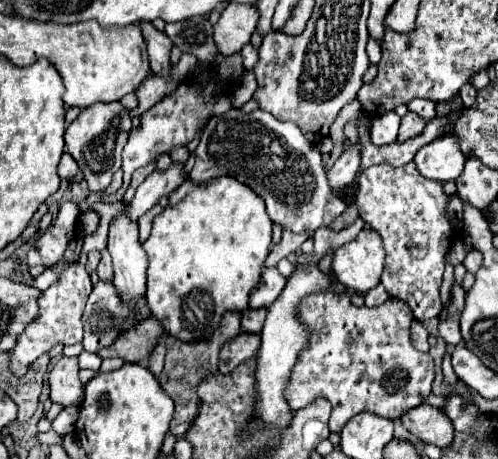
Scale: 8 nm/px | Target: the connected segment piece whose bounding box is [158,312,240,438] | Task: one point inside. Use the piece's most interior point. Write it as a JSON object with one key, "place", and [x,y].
{"place":[186,364]}

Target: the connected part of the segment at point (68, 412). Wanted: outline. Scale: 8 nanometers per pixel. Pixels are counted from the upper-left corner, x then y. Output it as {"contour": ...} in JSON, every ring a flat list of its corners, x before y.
{"contour":[[68,406,68,408,64,408,64,410,54,418,52,430,54,430,56,434,64,436,64,434,68,434,68,432,74,430,76,420,78,420,78,406]]}

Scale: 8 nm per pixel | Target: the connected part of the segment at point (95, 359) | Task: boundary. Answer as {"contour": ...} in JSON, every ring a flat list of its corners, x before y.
{"contour":[[82,352,80,356,78,356,78,360,80,360,80,368,90,368,90,370,94,370,94,374,98,374,98,370,100,370,100,356,98,354,90,354,90,352]]}

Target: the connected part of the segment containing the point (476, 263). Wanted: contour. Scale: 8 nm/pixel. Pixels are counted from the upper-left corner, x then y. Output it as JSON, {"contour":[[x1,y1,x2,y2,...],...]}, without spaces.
{"contour":[[470,250,462,264,466,266,466,270,468,270,470,274,476,274,478,268,480,268,480,264,482,264,482,252,478,252,478,250]]}

